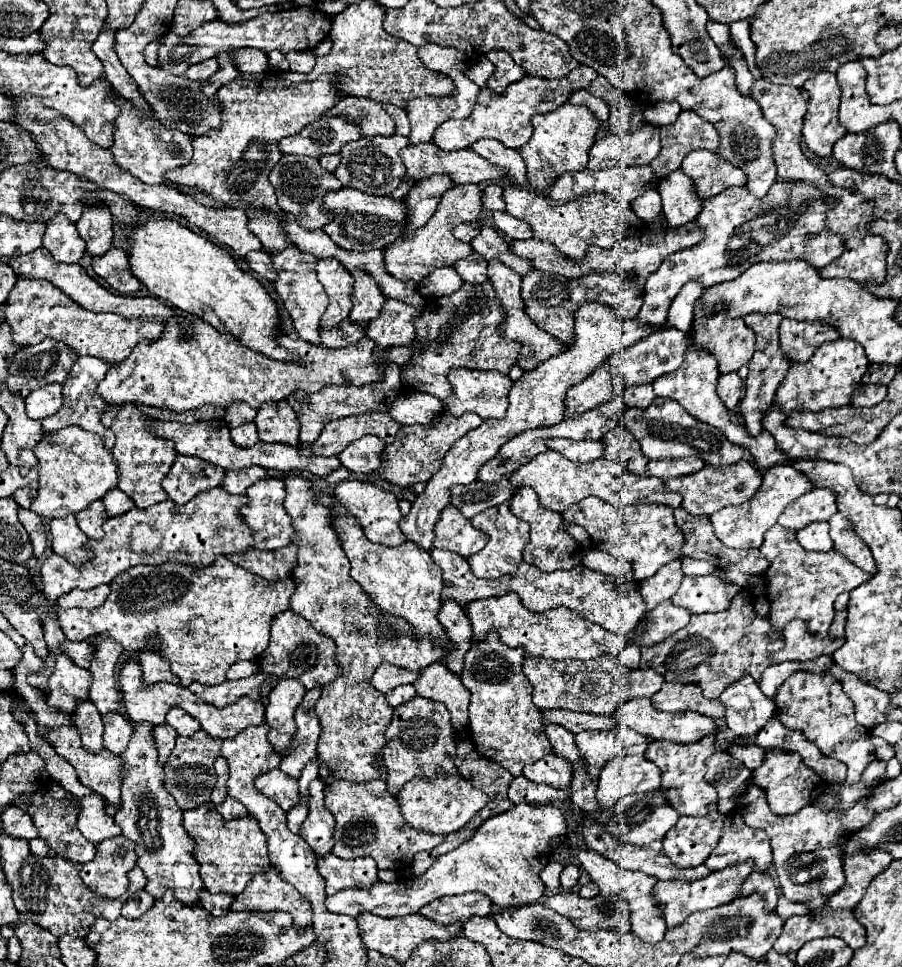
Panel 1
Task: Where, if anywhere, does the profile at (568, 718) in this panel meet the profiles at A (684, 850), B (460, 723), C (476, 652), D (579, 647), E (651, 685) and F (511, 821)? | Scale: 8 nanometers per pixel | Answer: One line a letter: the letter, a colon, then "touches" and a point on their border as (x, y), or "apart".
A: apart
B: apart
C: touches (541, 719)
D: apart
E: touches (577, 711)
F: apart

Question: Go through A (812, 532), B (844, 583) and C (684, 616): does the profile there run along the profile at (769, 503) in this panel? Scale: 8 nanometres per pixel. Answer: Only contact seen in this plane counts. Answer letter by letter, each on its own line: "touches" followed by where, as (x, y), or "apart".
A: apart
B: touches (765, 533)
C: apart

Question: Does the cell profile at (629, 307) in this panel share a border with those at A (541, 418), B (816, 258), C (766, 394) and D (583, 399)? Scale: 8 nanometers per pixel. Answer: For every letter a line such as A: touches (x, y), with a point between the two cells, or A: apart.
A: touches (601, 304)
B: touches (640, 306)
C: apart
D: apart

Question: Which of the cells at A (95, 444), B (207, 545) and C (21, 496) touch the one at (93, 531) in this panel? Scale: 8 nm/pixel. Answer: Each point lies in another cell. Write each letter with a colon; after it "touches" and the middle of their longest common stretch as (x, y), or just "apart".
A: touches (87, 505)
B: touches (103, 532)
C: apart

